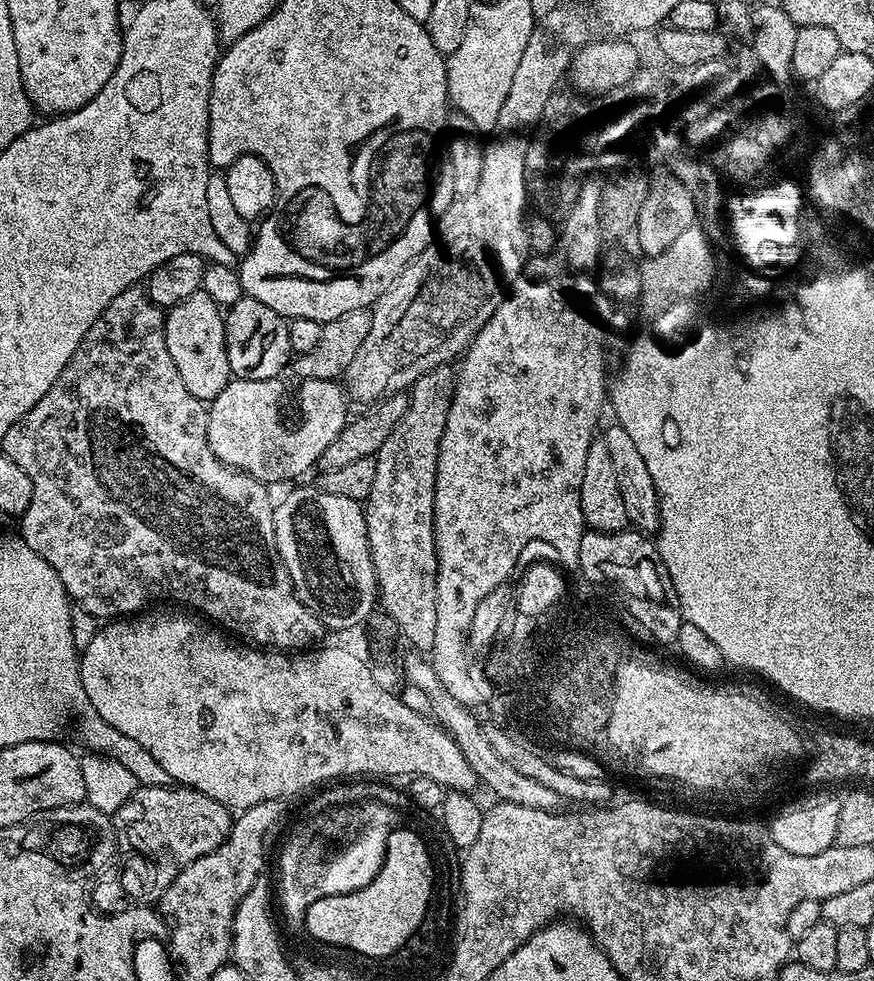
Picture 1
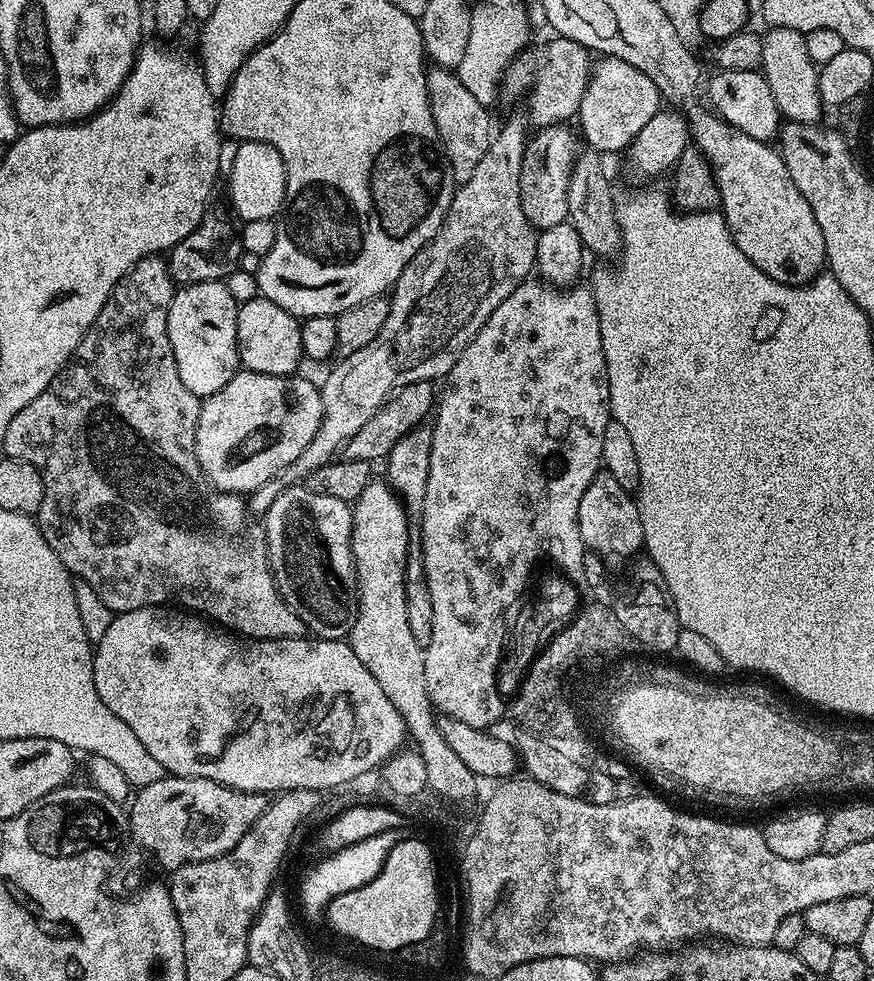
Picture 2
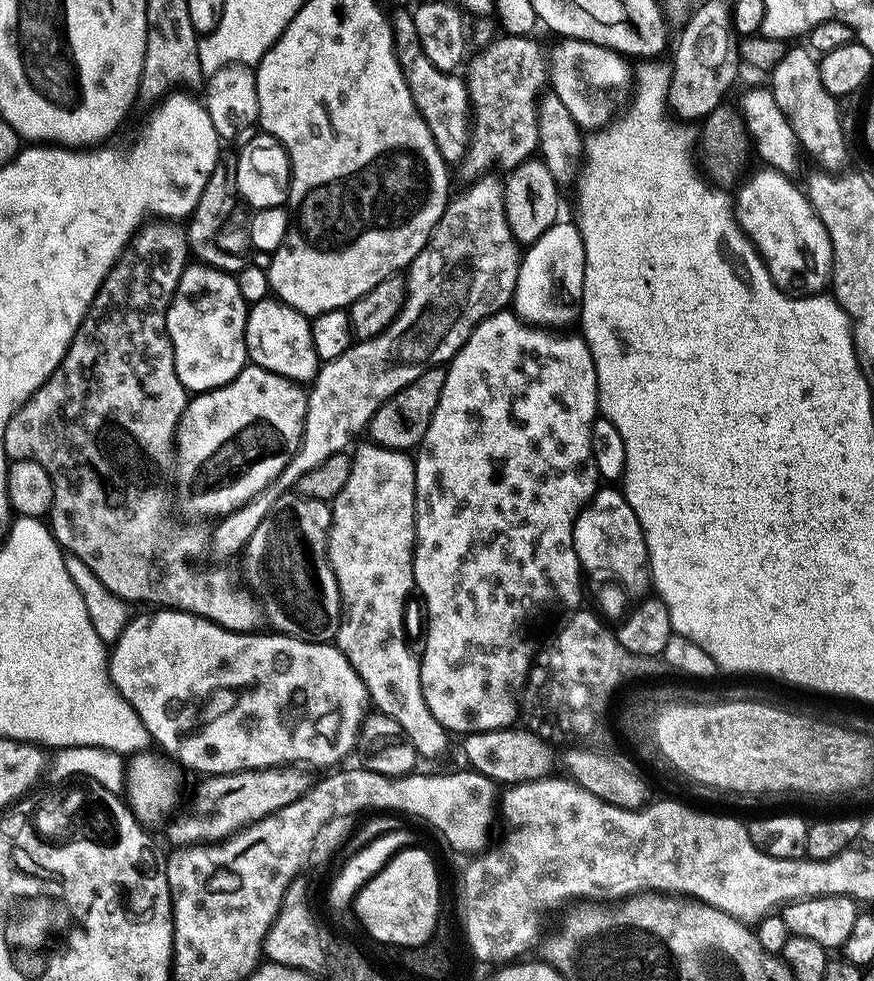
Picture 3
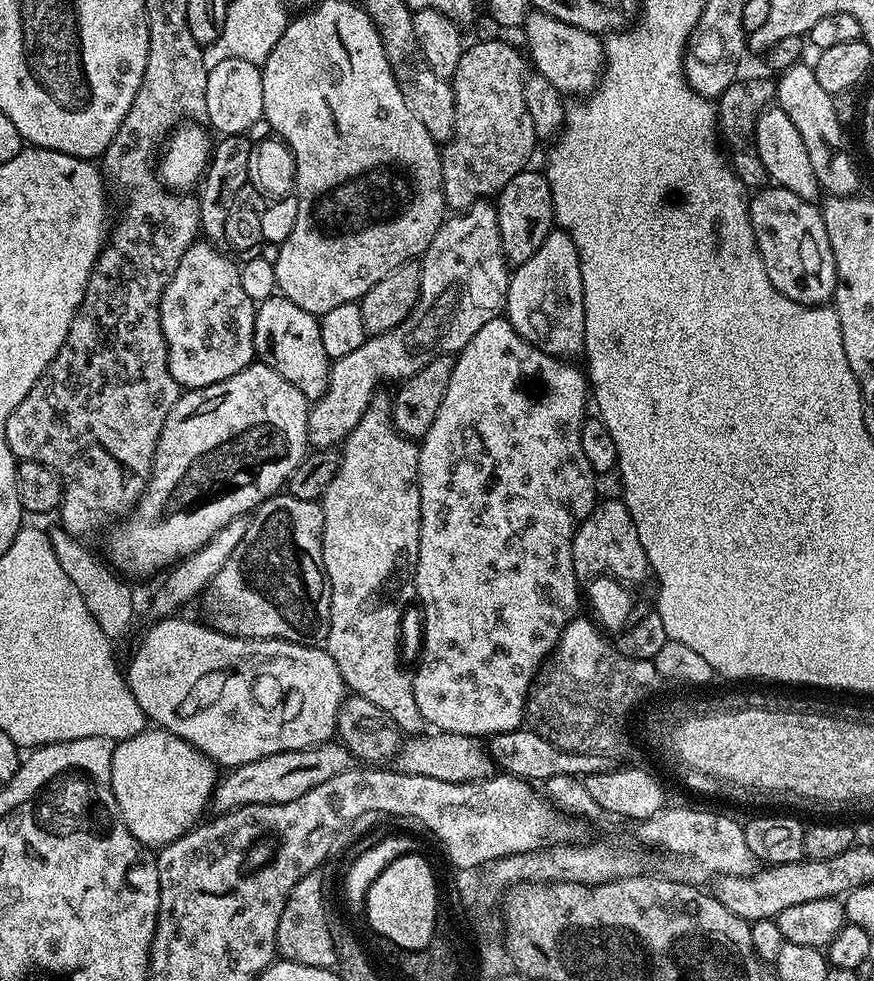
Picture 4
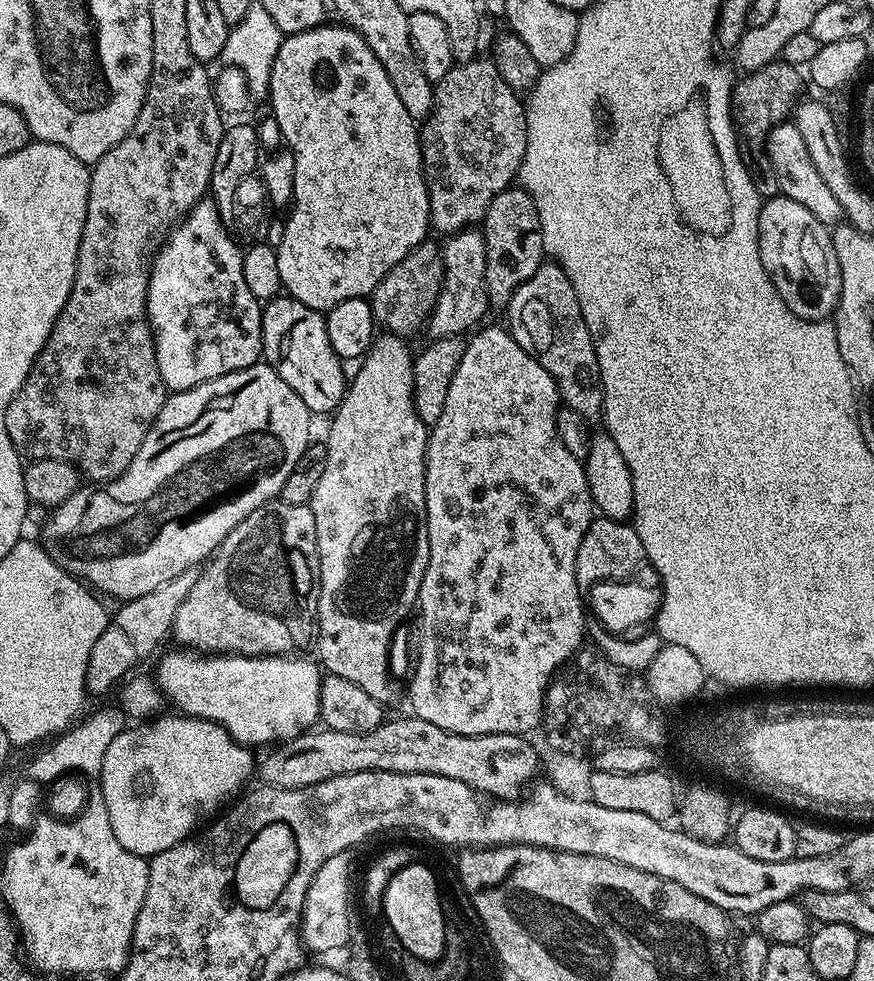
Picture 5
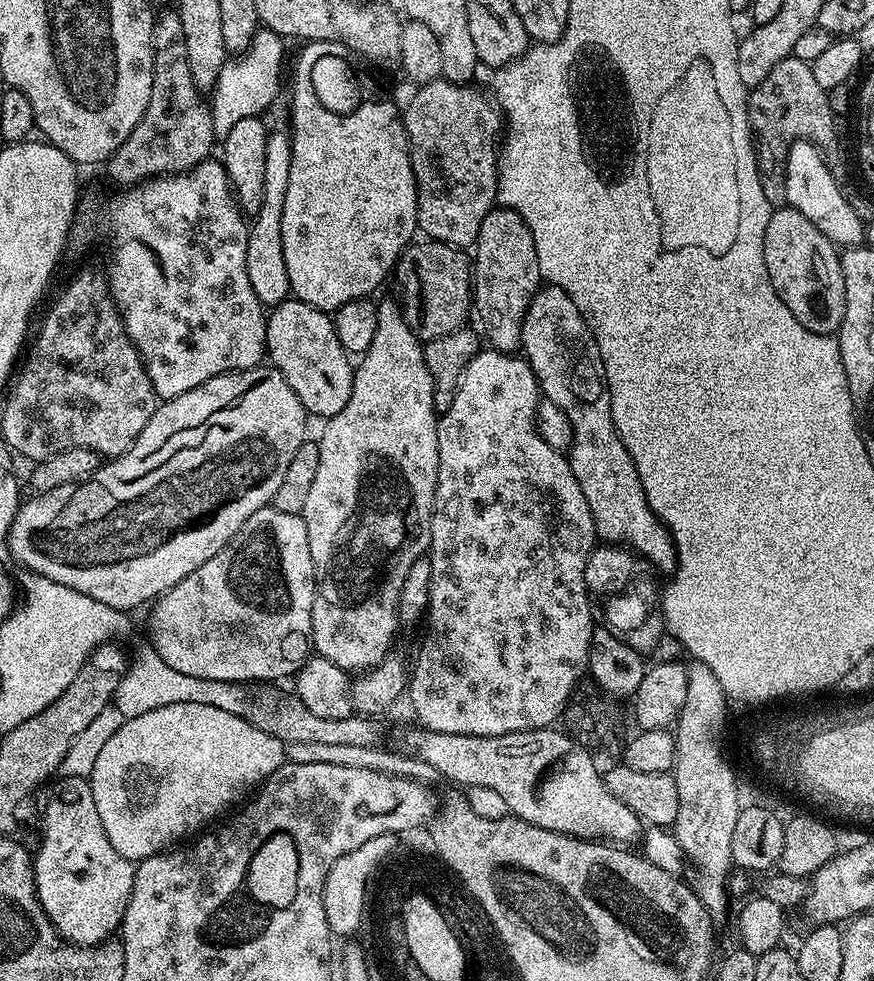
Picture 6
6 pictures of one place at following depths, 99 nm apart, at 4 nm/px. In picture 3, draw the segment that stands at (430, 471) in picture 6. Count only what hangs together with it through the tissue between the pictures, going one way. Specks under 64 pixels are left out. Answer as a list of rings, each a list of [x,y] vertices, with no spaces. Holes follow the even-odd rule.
[[[365,442],[352,456],[350,478],[346,486],[330,504],[332,525],[328,531],[328,557],[340,587],[342,619],[334,641],[340,653],[362,678],[373,709],[381,716],[388,716],[402,726],[404,736],[413,744],[417,757],[436,760],[448,748],[450,733],[430,714],[426,698],[422,698],[420,661],[412,653],[404,637],[404,607],[408,595],[413,595],[414,554],[416,553],[416,465],[407,451],[381,448],[379,444]]]

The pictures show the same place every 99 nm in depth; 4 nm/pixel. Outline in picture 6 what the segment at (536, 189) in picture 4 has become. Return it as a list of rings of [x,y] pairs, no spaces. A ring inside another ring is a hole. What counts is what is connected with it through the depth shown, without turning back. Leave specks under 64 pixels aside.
[[[494,206],[482,218],[474,251],[474,312],[484,323],[483,335],[486,340],[488,335],[495,351],[515,353],[520,348],[526,310],[542,286],[534,234],[514,210]]]

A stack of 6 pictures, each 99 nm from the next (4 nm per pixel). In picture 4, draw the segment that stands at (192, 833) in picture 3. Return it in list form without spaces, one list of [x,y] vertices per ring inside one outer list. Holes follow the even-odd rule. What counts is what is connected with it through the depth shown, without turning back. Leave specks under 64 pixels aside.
[[[340,742],[319,744],[316,748],[306,750],[290,750],[282,754],[270,754],[258,758],[249,764],[231,769],[228,776],[219,781],[212,794],[211,807],[217,813],[232,812],[247,804],[285,804],[294,802],[294,798],[302,798],[314,786],[322,786],[322,782],[330,782],[330,778],[338,778],[338,774],[346,774],[354,766],[354,757]]]

